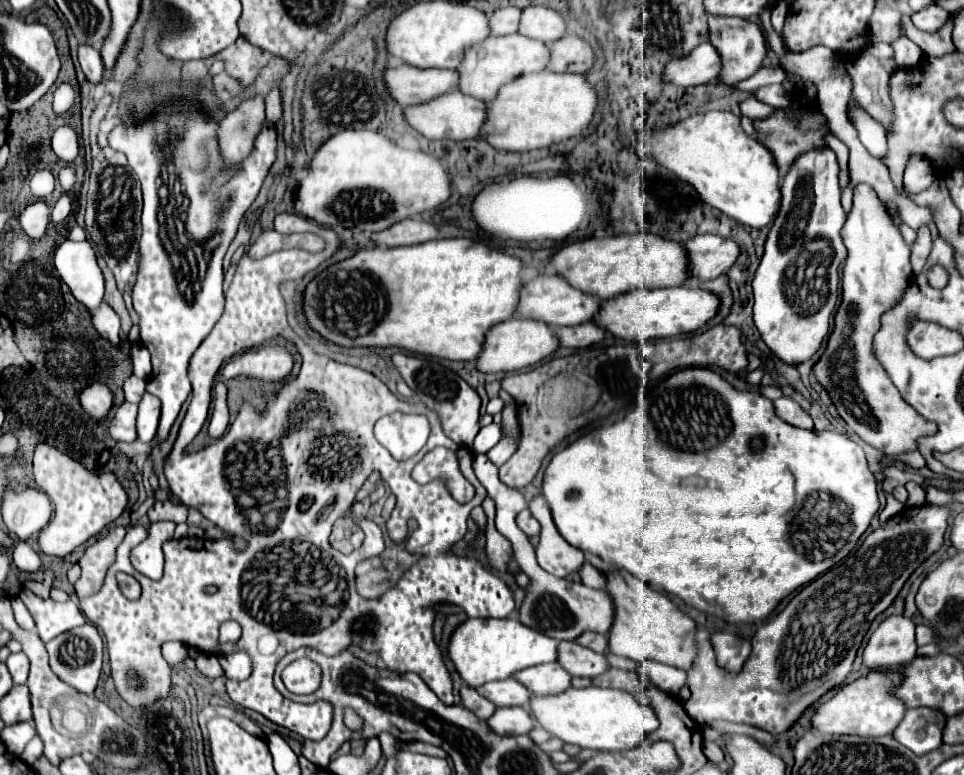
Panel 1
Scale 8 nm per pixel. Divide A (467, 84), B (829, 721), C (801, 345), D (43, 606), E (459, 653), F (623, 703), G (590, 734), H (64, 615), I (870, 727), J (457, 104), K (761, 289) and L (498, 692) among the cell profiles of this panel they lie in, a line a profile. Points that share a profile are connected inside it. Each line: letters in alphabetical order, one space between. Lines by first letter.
A
B I
C K
D H
E
F G
J
L

